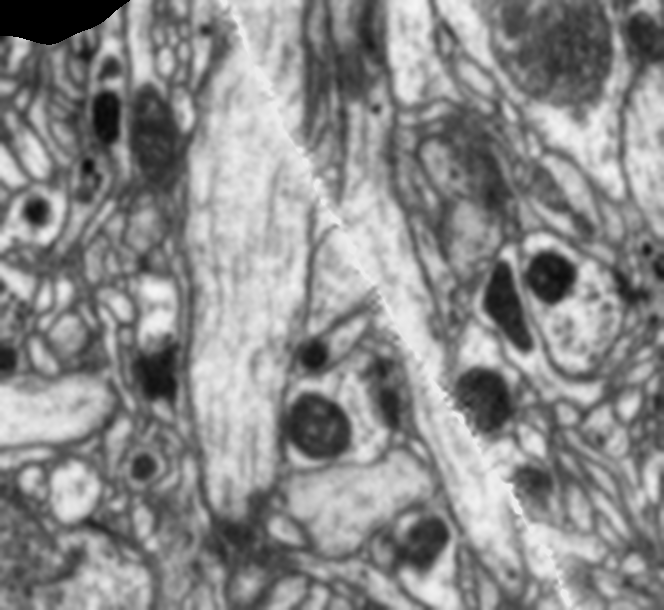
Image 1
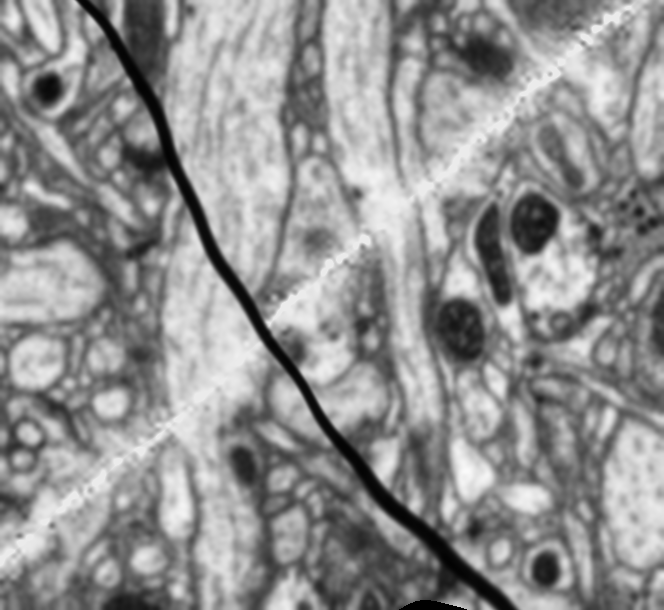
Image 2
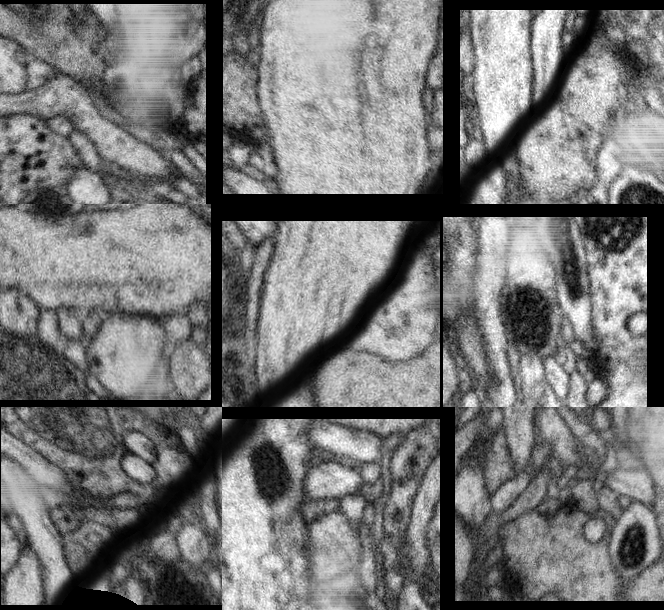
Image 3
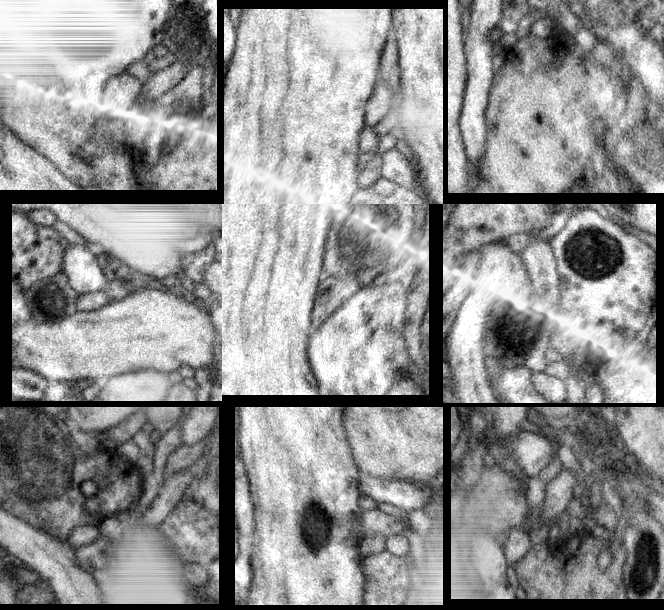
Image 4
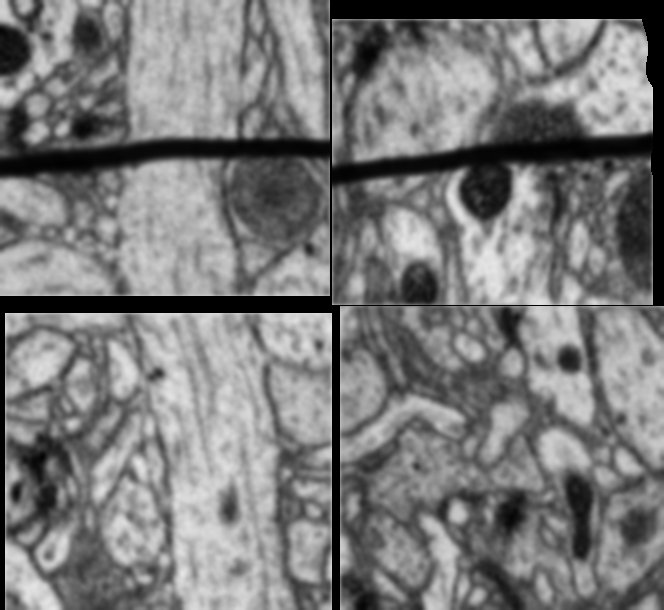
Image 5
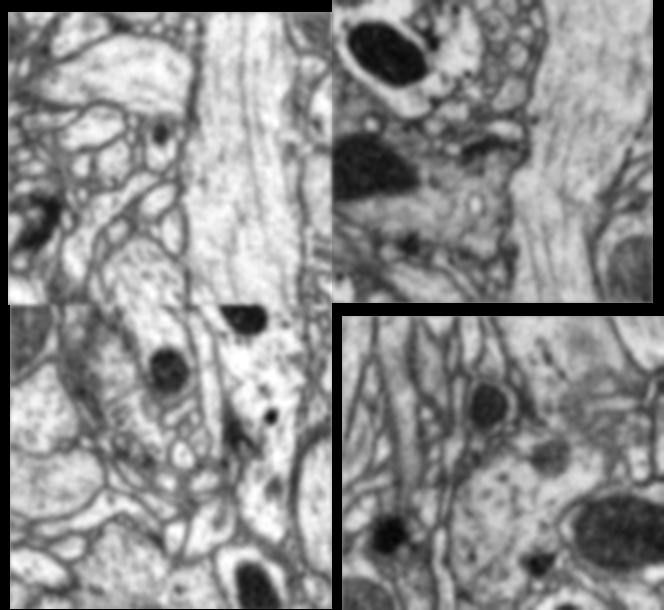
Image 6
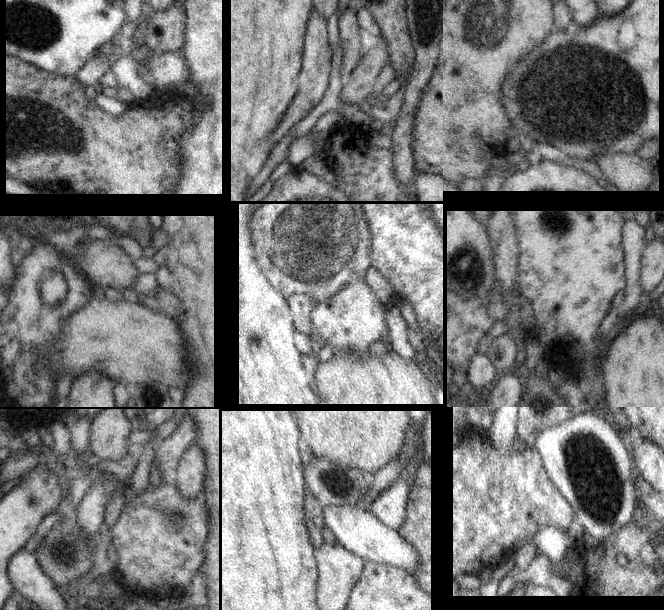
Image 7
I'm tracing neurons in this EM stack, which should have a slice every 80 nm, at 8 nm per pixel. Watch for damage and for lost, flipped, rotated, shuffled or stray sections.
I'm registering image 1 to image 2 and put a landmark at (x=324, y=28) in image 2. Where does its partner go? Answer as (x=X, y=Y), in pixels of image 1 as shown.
(x=339, y=94)

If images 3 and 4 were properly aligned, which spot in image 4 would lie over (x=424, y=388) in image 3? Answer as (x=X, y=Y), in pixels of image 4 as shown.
(x=421, y=436)

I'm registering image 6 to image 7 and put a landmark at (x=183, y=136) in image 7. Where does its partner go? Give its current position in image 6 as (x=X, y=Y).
(x=524, y=178)

